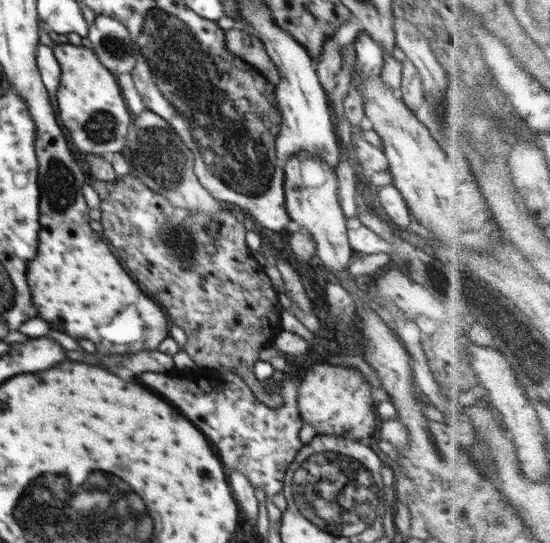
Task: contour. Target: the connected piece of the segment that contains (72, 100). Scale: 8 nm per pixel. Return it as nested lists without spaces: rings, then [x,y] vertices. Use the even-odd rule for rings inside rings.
[[[65,40],[63,44],[57,43],[54,46],[54,55],[61,69],[60,84],[56,94],[57,109],[63,121],[63,127],[71,137],[71,143],[75,143],[81,152],[100,156],[108,157],[121,152],[123,147],[128,145],[127,134],[132,114],[126,106],[116,76],[100,63],[92,49],[84,46],[76,47]]]

